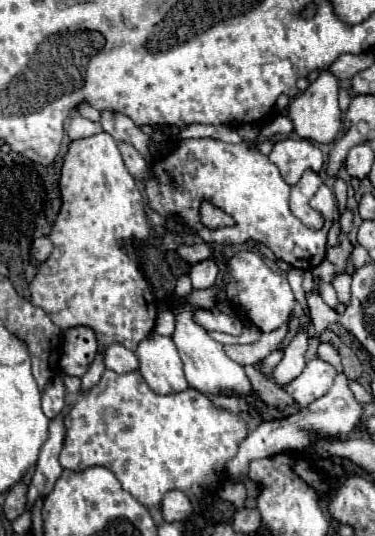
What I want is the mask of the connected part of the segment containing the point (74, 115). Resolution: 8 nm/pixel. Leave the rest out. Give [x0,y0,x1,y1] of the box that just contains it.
[67,110,101,140]

